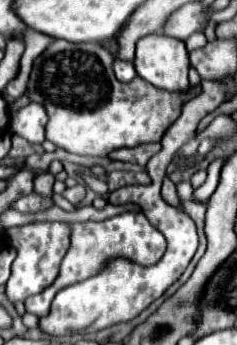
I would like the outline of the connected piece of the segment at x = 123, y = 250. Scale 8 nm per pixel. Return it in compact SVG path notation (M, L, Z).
M137 210L117 214L117 216L103 220L103 222L71 222L69 226L71 226L71 246L61 262L59 276L47 288L47 292L41 292L37 296L31 296L31 300L25 300L27 312L31 312L39 318L49 314L51 300L55 298L55 294L61 288L65 288L73 282L81 282L89 276L95 276L105 266L105 262L109 258L125 256L125 258L139 262L139 264L155 264L165 252L165 236L147 220L147 216L143 212L137 212Z

